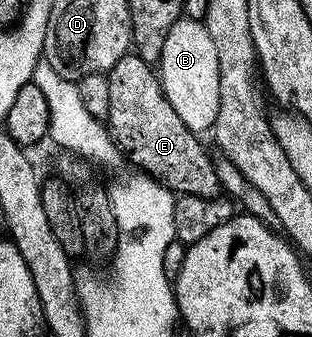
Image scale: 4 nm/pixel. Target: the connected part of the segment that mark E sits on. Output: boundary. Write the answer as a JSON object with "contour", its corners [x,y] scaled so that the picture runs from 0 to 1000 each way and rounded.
{"contour":[[[410,163],[375,175],[337,220],[349,252],[349,329],[337,356],[369,439],[490,534],[564,579],[699,585],[708,573],[692,481],[663,469],[641,409],[554,329],[487,190]]]}

